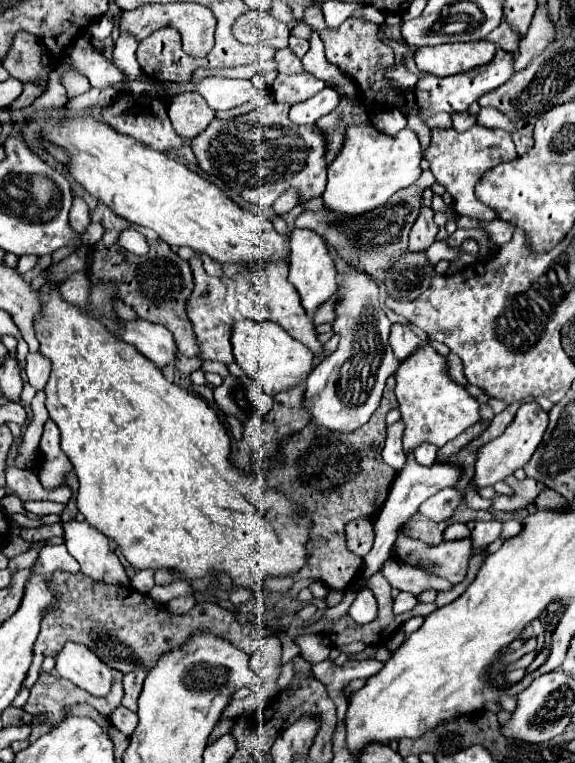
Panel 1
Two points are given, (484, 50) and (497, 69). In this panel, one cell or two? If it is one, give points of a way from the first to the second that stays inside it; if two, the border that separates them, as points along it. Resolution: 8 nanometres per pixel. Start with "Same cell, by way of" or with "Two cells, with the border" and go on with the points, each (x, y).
Two cells, with the border (424, 74), (448, 77), (470, 71), (479, 65), (490, 63), (491, 59), (495, 58), (495, 53), (498, 49)

